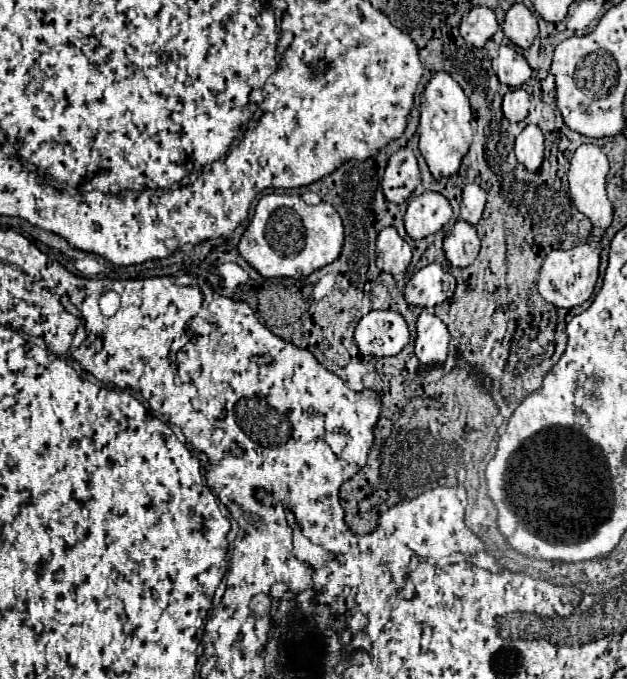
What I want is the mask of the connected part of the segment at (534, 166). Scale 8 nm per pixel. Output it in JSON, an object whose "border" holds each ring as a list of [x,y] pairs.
{"border":[[[528,124],[520,136],[516,138],[514,152],[520,164],[524,164],[530,172],[538,170],[544,158],[544,134],[536,124]]]}

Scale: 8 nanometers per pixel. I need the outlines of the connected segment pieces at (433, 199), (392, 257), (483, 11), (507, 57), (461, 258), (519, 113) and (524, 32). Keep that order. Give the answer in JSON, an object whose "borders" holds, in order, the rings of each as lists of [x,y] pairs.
{"borders":[[[[424,192],[408,202],[404,224],[410,238],[418,240],[438,232],[452,218],[452,206],[440,192]]],[[[394,226],[384,228],[378,234],[376,242],[376,266],[382,272],[390,272],[394,276],[402,274],[412,260],[412,248],[400,234],[396,232]]],[[[474,6],[466,16],[462,16],[460,22],[460,34],[466,42],[474,44],[476,48],[482,48],[498,30],[498,20],[492,8],[486,6]]],[[[500,46],[498,56],[492,60],[492,68],[506,86],[522,86],[532,74],[526,58],[518,54],[514,46]]],[[[458,220],[448,234],[444,236],[444,252],[452,266],[464,268],[470,266],[480,250],[480,236],[472,224],[466,224],[466,220]]],[[[514,88],[510,90],[506,96],[504,96],[504,104],[502,104],[502,110],[504,110],[504,116],[510,120],[510,122],[520,122],[528,116],[528,106],[530,106],[530,100],[528,100],[528,92],[524,88]]],[[[514,4],[506,12],[502,30],[516,46],[528,48],[538,36],[538,22],[536,22],[536,16],[524,4]]]]}

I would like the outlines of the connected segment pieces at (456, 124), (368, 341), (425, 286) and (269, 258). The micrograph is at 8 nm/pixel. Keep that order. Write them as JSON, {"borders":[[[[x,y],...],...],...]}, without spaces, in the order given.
{"borders":[[[[444,70],[436,72],[424,88],[422,102],[420,102],[420,126],[418,126],[420,152],[432,176],[444,178],[444,176],[452,176],[454,172],[458,172],[460,160],[468,152],[468,146],[472,142],[470,122],[472,122],[470,102],[464,90],[460,88],[460,84],[448,72]]],[[[372,310],[358,322],[354,340],[362,354],[394,356],[408,344],[410,332],[400,312]]],[[[428,264],[420,268],[404,288],[408,304],[424,306],[432,310],[454,294],[456,278],[442,264]]],[[[268,194],[262,196],[250,226],[240,238],[240,256],[262,276],[302,276],[332,264],[344,244],[344,226],[332,204],[320,202],[318,206],[306,204],[300,196]]]]}

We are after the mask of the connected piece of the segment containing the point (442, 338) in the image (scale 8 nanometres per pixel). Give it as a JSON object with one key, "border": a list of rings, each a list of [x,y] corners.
{"border":[[[424,310],[418,316],[418,336],[414,354],[422,364],[444,364],[448,352],[450,332],[448,326],[432,312]]]}

